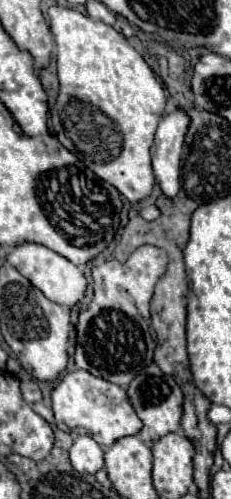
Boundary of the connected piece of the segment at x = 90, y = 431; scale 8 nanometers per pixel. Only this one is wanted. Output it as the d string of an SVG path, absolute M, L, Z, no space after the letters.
M86 370L70 372L60 380L60 384L52 390L52 410L60 430L74 436L88 434L102 448L108 448L116 440L134 436L142 430L142 422L136 416L136 410L132 410L132 402L128 402L126 390L104 378L92 376Z

